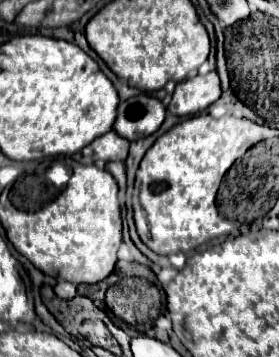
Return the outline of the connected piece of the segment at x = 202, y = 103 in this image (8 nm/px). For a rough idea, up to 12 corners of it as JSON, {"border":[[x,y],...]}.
{"border":[[216,71],[176,85],[168,111],[204,111],[222,89]]}

